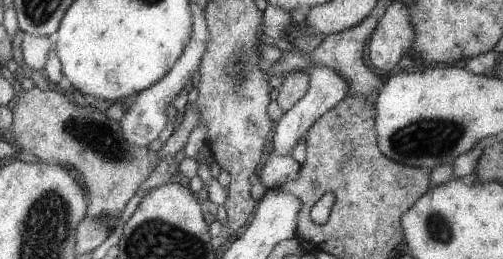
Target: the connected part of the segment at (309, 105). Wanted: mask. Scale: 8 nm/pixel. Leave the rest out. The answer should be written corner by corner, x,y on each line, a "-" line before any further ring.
312,66
309,71
308,90
294,106
283,111
277,120
272,136
272,153
276,154
276,156
290,157
290,150
296,146
296,142
300,138
306,137
309,126
312,126
317,118
330,110
330,107
342,100
347,95
346,90
348,90
346,80
340,74
336,74
329,66

